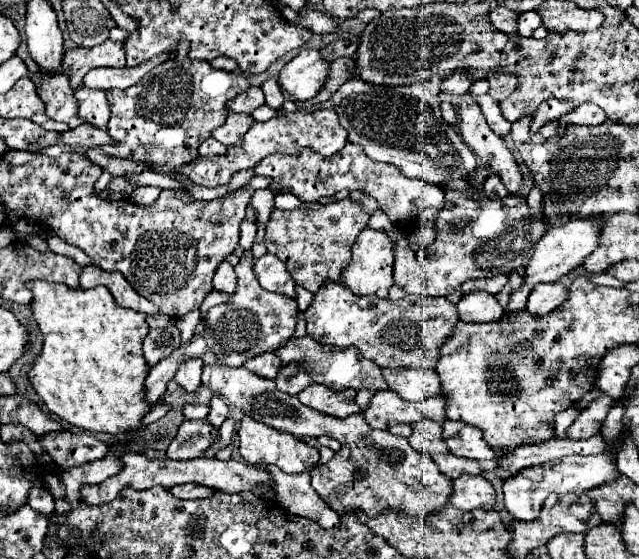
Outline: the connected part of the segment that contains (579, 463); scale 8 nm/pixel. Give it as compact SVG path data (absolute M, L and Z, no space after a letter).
M602 453L602 455L590 455L590 457L570 455L570 457L562 457L558 461L552 461L552 463L524 467L516 475L508 477L502 487L504 503L512 517L516 517L520 521L532 521L538 517L542 503L550 493L578 493L580 495L596 485L614 481L618 475L620 473L616 469L616 453Z

